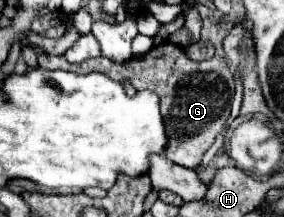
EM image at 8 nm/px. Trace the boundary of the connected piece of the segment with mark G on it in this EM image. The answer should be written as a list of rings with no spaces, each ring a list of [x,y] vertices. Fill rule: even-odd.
[[[162,42],[140,58],[130,58],[122,64],[110,62],[104,56],[84,60],[82,64],[70,64],[64,56],[38,56],[38,64],[48,70],[70,70],[74,74],[102,72],[116,82],[128,80],[138,90],[156,92],[160,96],[160,110],[168,134],[168,148],[164,156],[186,168],[196,168],[202,162],[204,152],[214,144],[226,118],[230,116],[234,78],[226,60],[222,56],[214,56],[204,62],[194,62],[180,46],[174,46],[172,42]]]

